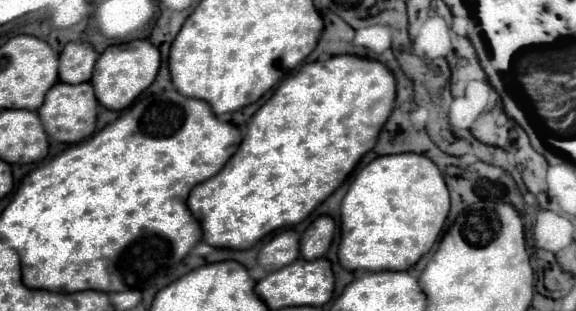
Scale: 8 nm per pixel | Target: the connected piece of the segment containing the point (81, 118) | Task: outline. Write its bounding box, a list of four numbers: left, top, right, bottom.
[38,83,98,143]

